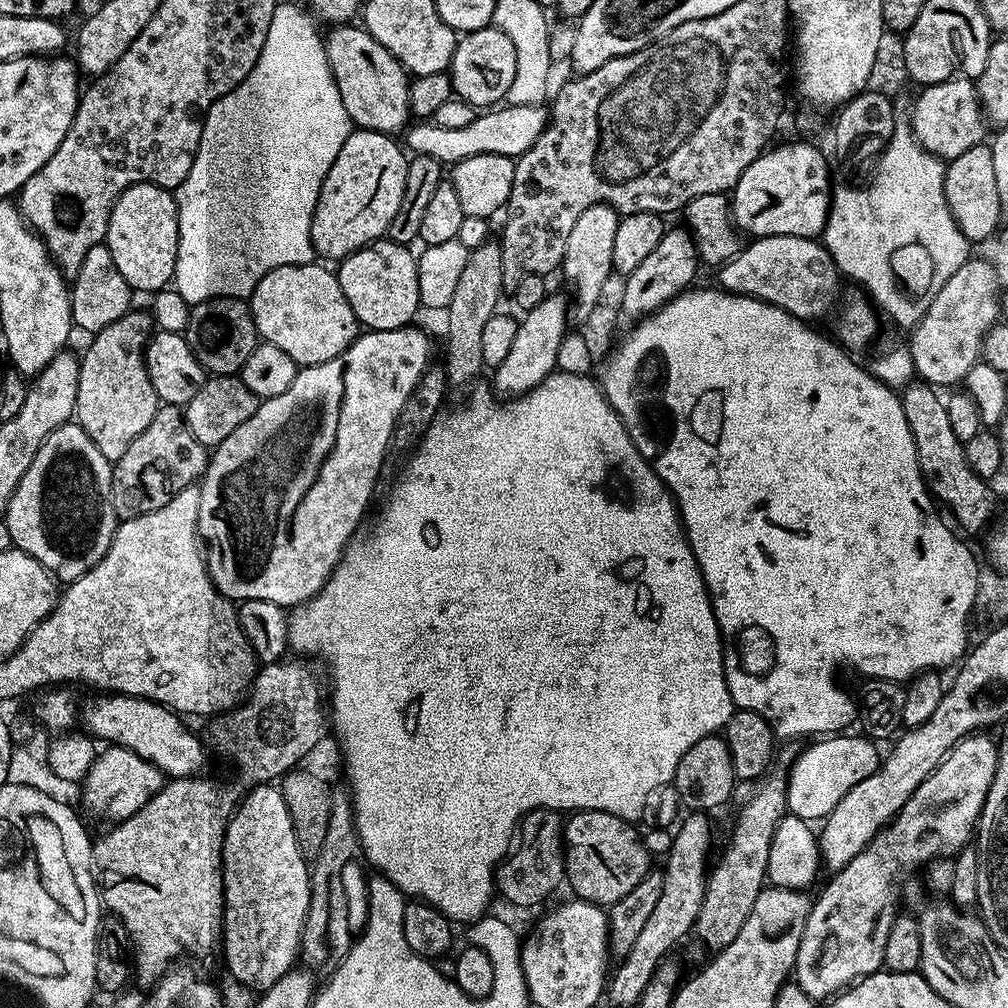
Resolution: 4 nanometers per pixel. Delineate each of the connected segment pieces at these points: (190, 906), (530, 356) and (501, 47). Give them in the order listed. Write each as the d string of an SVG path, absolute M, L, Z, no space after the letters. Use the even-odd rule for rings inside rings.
M204 774L182 776L169 779L163 790L154 798L150 798L150 802L146 802L146 806L142 806L142 810L138 810L130 818L113 823L109 827L112 829L92 845L94 868L102 881L102 887L99 889L100 899L103 907L111 915L117 916L126 926L128 939L134 949L134 980L137 980L144 990L151 989L156 985L164 977L164 973L168 971L170 965L183 957L180 956L183 952L189 952L192 956L208 956L215 948L217 951L221 947L224 935L224 831L228 829L229 819L230 808L224 805L224 796L214 781L207 780Z
M548 294L544 300L519 317L518 334L514 337L510 354L506 354L506 359L494 369L494 388L501 397L523 396L531 388L537 388L550 373L557 371L558 346L562 346L562 338L570 328L568 308L570 312L569 301L567 304L562 297Z
M495 26L467 33L466 38L456 41L454 58L450 65L452 91L459 99L477 110L496 106L505 99L517 69L518 55L509 35Z

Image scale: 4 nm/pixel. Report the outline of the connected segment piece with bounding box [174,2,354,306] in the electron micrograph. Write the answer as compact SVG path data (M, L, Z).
M277 3L274 18L270 18L270 31L266 33L266 46L262 46L262 54L258 54L258 62L254 62L254 70L250 70L250 74L246 74L244 81L234 90L230 90L222 98L218 98L218 102L208 107L208 111L204 114L202 138L194 162L190 166L190 174L186 174L186 178L174 192L180 219L174 289L189 306L201 304L203 300L215 296L251 297L258 282L270 270L278 266L311 264L317 259L314 242L310 238L310 226L314 218L314 210L318 206L318 194L322 190L322 182L326 182L326 174L330 174L330 166L334 166L334 158L338 158L338 150L342 150L342 142L346 142L346 138L353 130L352 119L350 114L346 114L346 106L342 106L342 94L338 94L336 79L328 61L325 37L322 32L320 36L315 22L298 5Z

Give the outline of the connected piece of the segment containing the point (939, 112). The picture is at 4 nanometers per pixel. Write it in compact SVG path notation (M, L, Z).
M955 75L951 80L943 80L919 89L916 101L912 104L910 131L916 135L916 141L926 151L947 162L958 158L970 146L985 143L984 124L986 117L980 106L980 96L975 83L969 77Z

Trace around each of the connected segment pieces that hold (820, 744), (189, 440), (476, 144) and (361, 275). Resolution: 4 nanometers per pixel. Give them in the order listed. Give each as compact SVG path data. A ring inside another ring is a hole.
M832 734L817 739L812 742L817 744L805 747L791 768L787 769L788 812L791 815L809 822L823 821L850 789L858 786L862 778L870 778L870 774L880 768L882 752L876 749L879 747L863 734L848 735Z
M175 404L157 407L150 426L130 442L122 458L114 461L112 501L117 517L129 520L150 510L158 510L158 506L166 506L174 494L193 487L203 477L209 459L209 449L190 434L183 411Z
M543 103L534 105L512 105L493 107L481 111L470 122L470 126L462 126L449 130L447 126L438 126L434 122L412 122L407 125L402 140L409 153L434 158L441 166L451 166L466 158L474 158L478 154L502 154L519 158L543 134L548 124L549 109Z
M381 238L350 254L338 264L338 279L350 310L354 310L356 319L365 329L394 330L406 328L413 323L416 311L421 311L418 294L417 257L411 256L409 249L392 240Z

